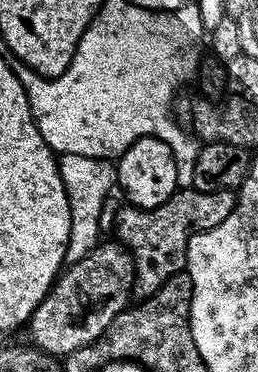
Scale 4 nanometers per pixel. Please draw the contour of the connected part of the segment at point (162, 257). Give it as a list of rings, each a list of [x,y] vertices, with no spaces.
[[[176,189],[165,205],[151,211],[123,205],[115,215],[114,238],[130,251],[135,262],[134,298],[139,301],[150,298],[163,288],[169,277],[180,274],[187,265],[187,246],[191,238],[198,231],[221,225],[221,221],[233,213],[236,202],[235,191]]]

